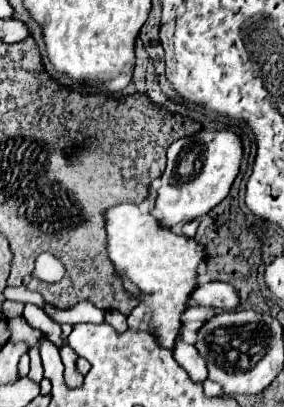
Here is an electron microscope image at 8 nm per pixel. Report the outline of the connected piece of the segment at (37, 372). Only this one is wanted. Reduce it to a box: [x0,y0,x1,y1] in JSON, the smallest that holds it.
[28,346,43,382]

